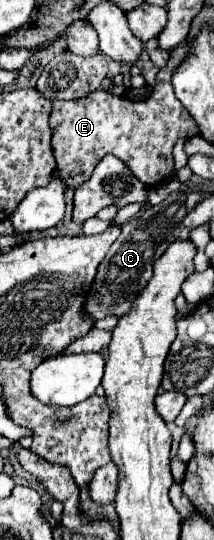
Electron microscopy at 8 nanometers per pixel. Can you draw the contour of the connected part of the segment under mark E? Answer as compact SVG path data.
M180 45L170 53L168 65L164 69L160 69L160 73L156 77L156 85L144 101L130 101L126 97L112 95L112 93L100 91L100 89L96 93L90 93L90 97L82 97L82 99L76 99L76 101L54 101L54 109L52 109L52 115L50 115L50 127L54 131L52 147L54 147L58 175L62 177L62 183L66 187L76 189L84 181L88 181L96 163L108 153L122 159L130 167L130 171L148 187L156 187L156 185L174 177L174 159L172 159L174 143L178 141L178 137L198 135L196 123L192 121L192 117L188 115L184 105L180 105L180 101L174 97L174 89L172 89L172 83L170 83L170 75L174 73L174 69L184 59L184 53L186 53L186 45Z

